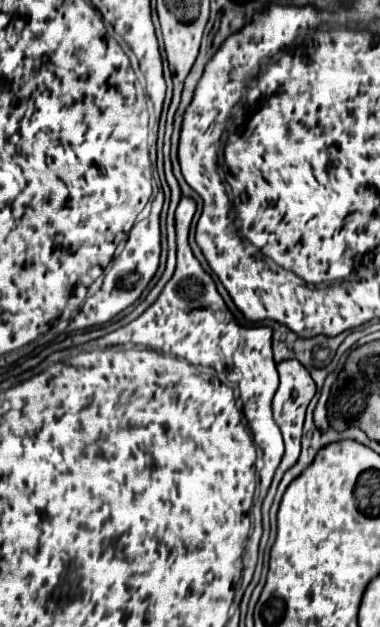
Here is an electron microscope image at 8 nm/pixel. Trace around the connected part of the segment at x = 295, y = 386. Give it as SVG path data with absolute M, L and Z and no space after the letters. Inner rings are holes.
M278 362L278 374L280 374L280 386L274 394L274 404L272 404L272 410L274 410L274 420L276 424L280 426L282 430L282 436L284 436L284 444L286 444L286 452L284 452L284 458L276 470L276 476L272 480L272 486L264 498L264 504L262 504L262 516L268 518L268 510L272 506L272 500L274 500L274 494L276 494L276 488L278 488L278 482L282 480L284 472L296 464L298 456L300 456L300 440L302 440L302 424L304 424L304 414L306 414L306 408L310 404L310 400L314 398L316 394L316 384L310 376L310 372L306 370L306 366L302 366L302 362Z

